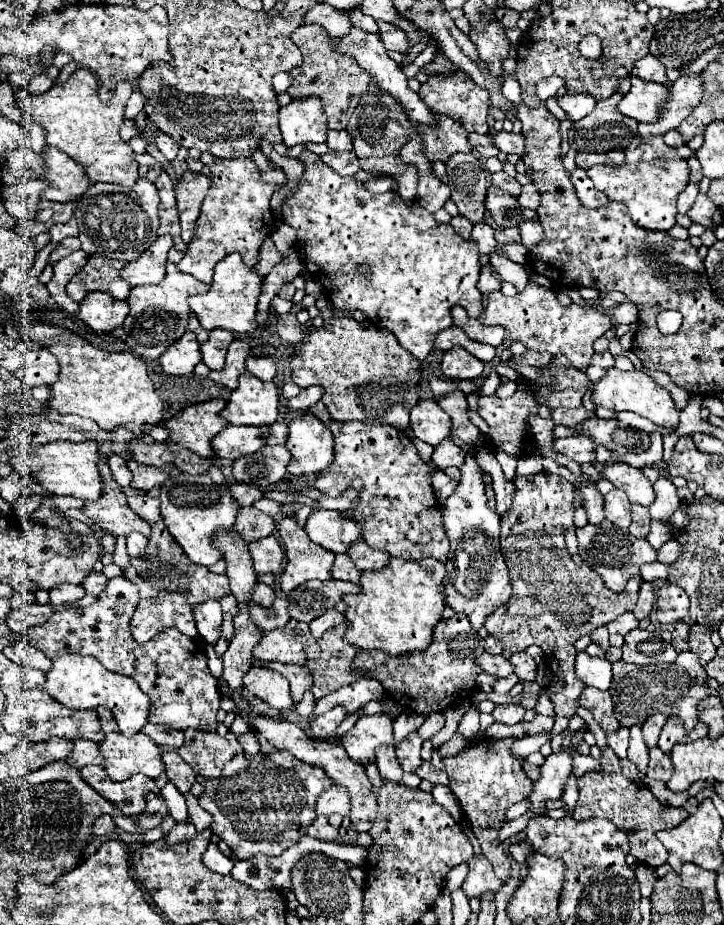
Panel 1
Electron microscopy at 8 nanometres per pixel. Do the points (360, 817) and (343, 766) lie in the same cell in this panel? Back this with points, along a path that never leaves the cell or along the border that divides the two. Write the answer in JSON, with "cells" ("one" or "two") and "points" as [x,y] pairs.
{"cells":"one","points":[[356,804]]}

